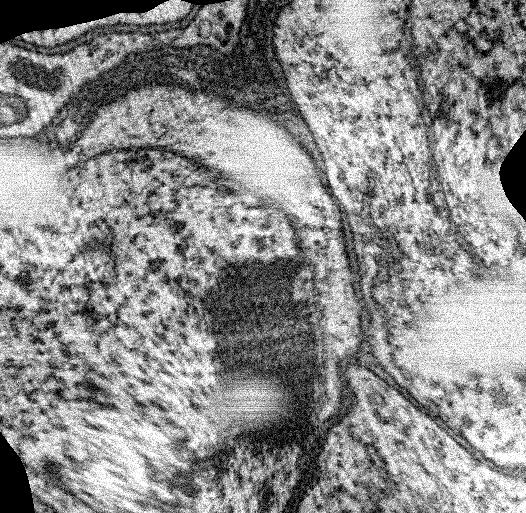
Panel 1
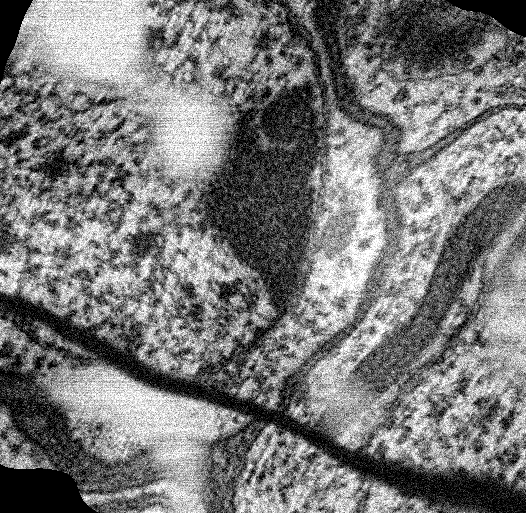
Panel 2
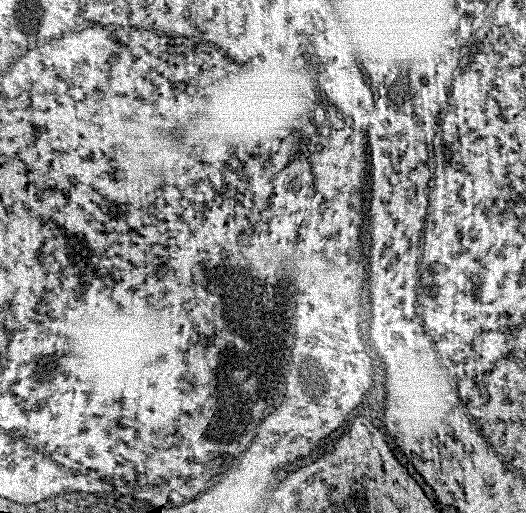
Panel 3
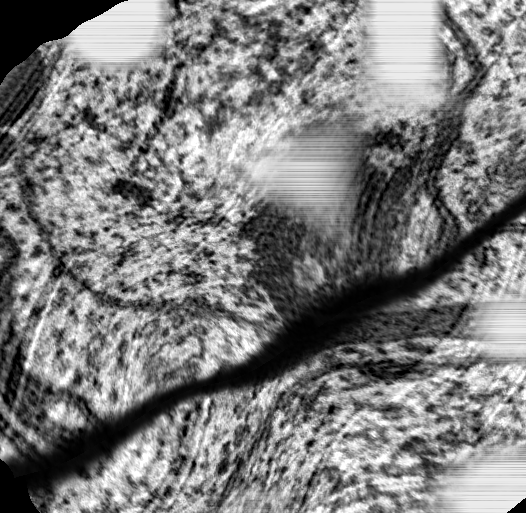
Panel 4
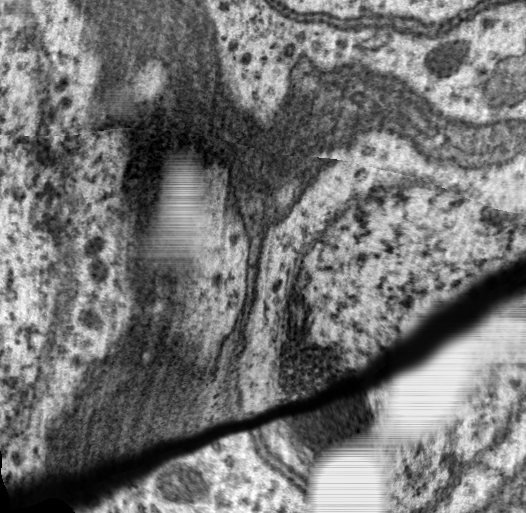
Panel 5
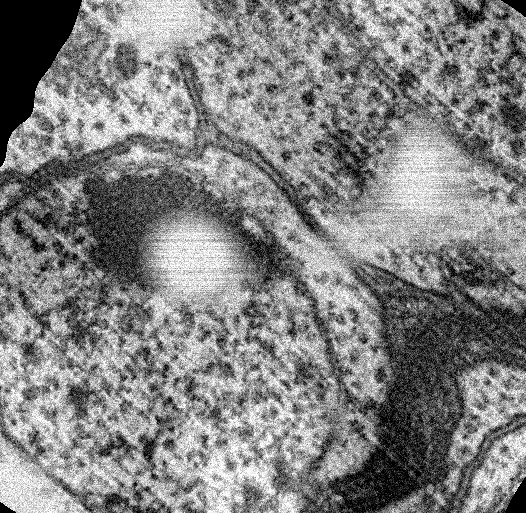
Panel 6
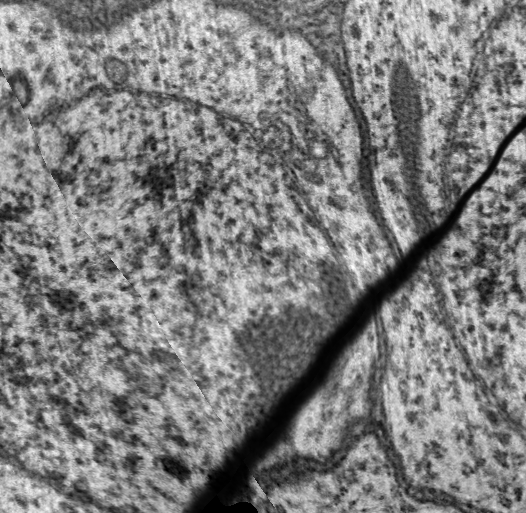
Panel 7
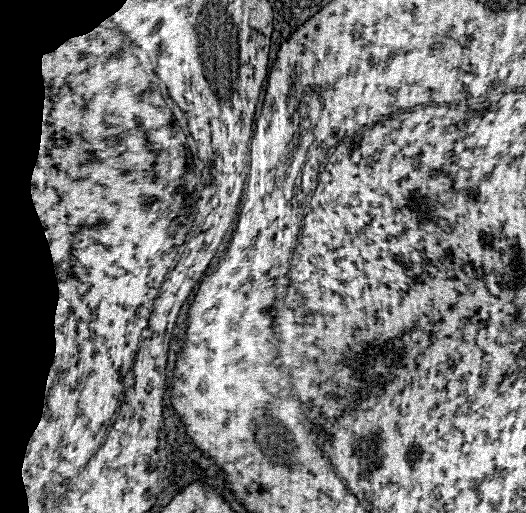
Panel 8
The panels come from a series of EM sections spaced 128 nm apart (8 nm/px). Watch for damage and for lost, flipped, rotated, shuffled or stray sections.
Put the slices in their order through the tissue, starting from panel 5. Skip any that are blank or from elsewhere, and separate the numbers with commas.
5, 6, 1, 4, 2, 7, 3, 8

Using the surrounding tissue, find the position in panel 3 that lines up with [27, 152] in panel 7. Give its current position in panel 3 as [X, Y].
[50, 96]

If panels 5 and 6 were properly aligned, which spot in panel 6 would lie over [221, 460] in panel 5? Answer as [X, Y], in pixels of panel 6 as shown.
[142, 114]

